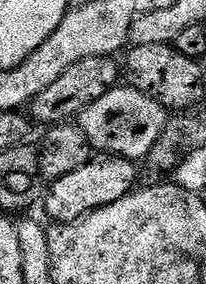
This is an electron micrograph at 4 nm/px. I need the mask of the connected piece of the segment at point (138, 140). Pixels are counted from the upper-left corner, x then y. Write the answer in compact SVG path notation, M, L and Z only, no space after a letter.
M115 86L80 113L80 127L91 147L99 153L142 162L152 146L156 146L167 119L167 109L158 99L148 98L148 94L129 86Z

